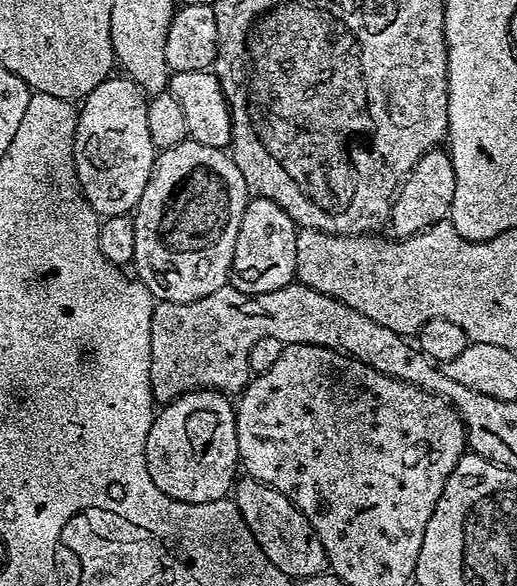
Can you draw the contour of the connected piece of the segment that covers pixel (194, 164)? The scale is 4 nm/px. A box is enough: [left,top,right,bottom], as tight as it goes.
[132,139,248,303]

